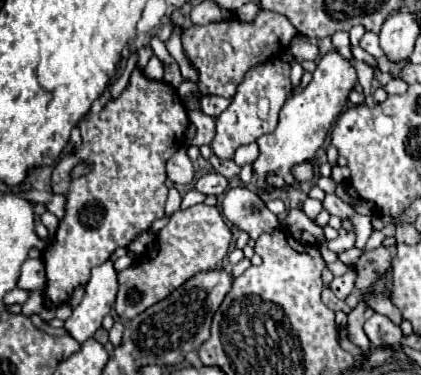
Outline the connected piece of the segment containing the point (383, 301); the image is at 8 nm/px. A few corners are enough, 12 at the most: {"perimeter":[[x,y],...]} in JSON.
{"perimeter":[[365,250],[357,262],[355,288],[377,314],[401,324],[403,316],[385,292],[391,252]]}

